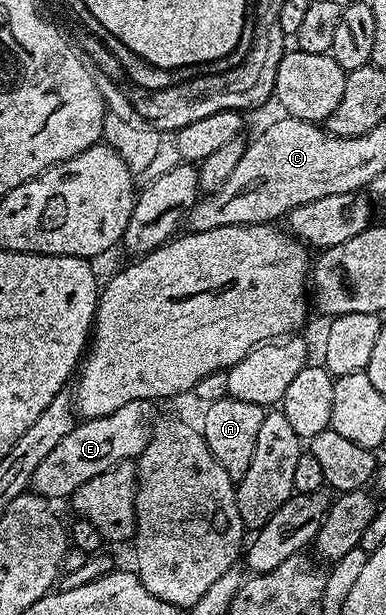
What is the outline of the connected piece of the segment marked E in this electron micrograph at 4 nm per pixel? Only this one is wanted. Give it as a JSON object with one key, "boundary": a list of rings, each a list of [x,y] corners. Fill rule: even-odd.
{"boundary":[[[136,401],[127,403],[127,407],[119,407],[119,411],[111,411],[111,415],[106,417],[82,420],[71,431],[71,435],[66,435],[46,455],[43,463],[35,467],[35,475],[31,482],[32,492],[46,499],[54,499],[53,497],[69,499],[83,483],[87,483],[87,479],[103,475],[103,471],[114,469],[120,461],[140,457],[155,428],[153,409],[154,406],[148,401]]]}

